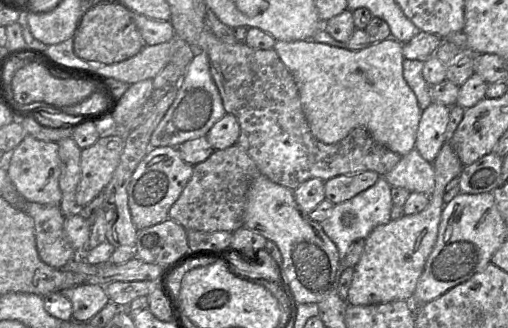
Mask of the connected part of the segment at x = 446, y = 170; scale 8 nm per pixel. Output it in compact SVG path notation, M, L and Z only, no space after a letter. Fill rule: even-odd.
M447 141L432 163L435 171L435 188L430 194L428 206L417 214L404 215L402 218L375 227L365 238L363 253L354 266L347 296L348 305L371 305L412 299L426 260L436 243L444 207L445 187L453 178L460 175L464 167Z

